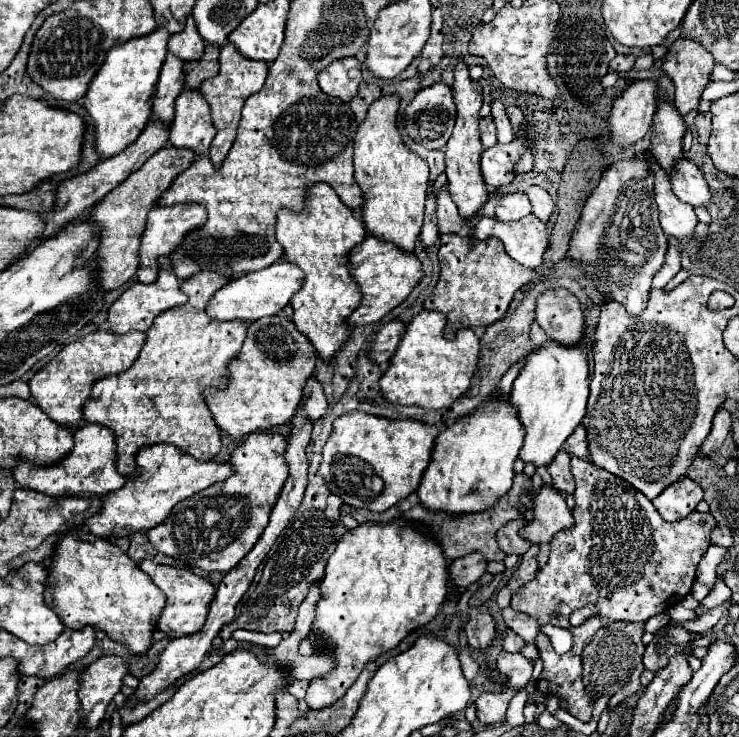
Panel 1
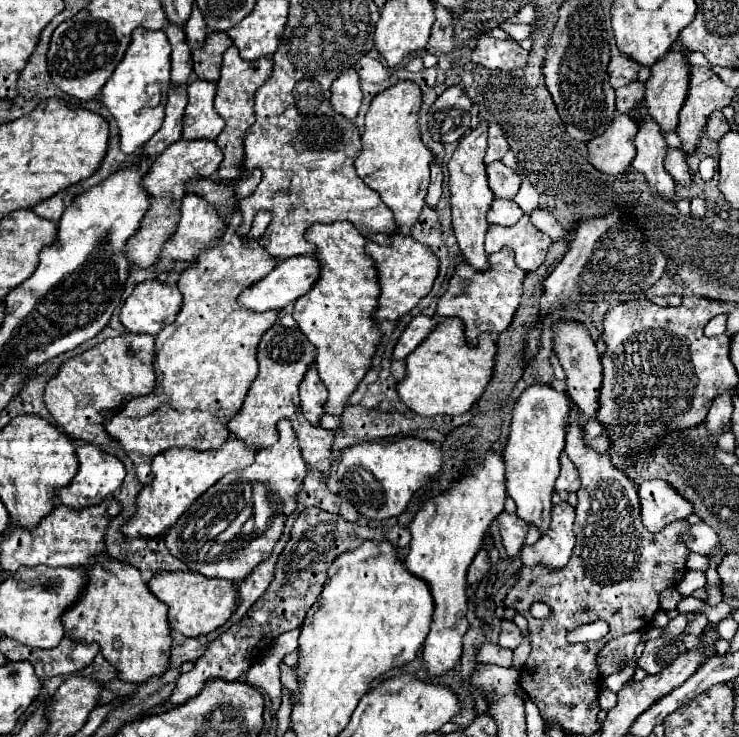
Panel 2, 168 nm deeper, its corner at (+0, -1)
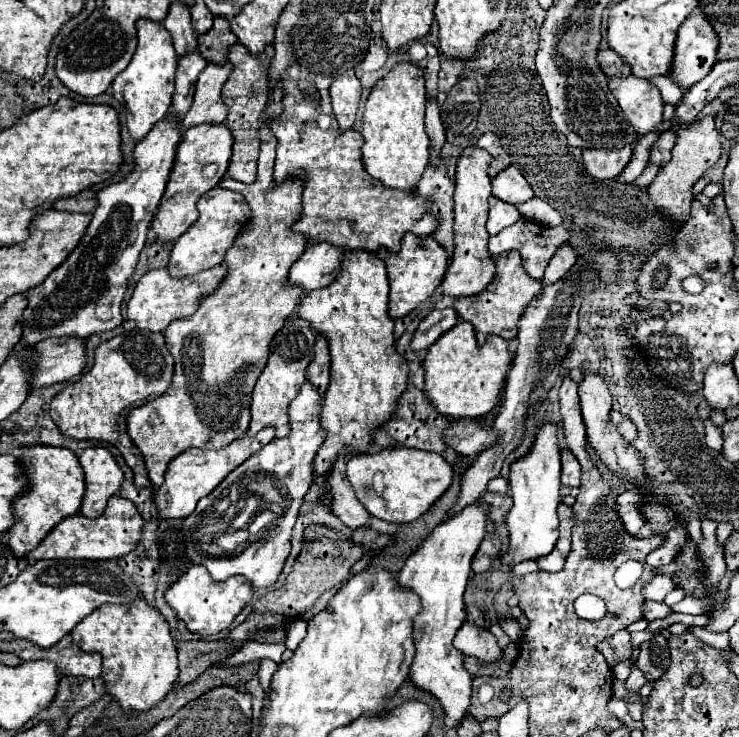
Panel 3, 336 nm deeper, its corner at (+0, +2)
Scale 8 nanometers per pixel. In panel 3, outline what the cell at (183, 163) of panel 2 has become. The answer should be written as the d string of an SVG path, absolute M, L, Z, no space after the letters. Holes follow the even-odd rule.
M204 124L194 126L184 132L184 138L176 152L176 162L166 186L166 192L160 200L158 214L152 222L152 232L158 240L176 240L182 236L198 218L196 202L200 196L204 196L208 190L212 190L226 174L230 154L232 154L234 136L226 124Z

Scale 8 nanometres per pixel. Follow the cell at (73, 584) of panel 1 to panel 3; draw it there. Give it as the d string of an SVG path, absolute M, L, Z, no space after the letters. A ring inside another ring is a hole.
M140 598L132 606L108 604L94 610L76 624L70 636L84 652L98 652L102 656L100 676L106 692L126 712L146 712L154 708L178 680L178 650L170 636L170 628L160 612Z

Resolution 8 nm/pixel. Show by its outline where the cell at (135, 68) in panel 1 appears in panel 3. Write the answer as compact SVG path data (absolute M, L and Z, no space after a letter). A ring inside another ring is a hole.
M140 18L136 22L138 28L138 46L136 52L124 72L116 76L112 82L112 90L116 100L124 106L126 110L126 122L130 136L136 140L142 140L156 122L168 114L170 104L172 104L172 94L174 94L174 72L178 64L178 54L172 46L172 38L168 30L152 20Z

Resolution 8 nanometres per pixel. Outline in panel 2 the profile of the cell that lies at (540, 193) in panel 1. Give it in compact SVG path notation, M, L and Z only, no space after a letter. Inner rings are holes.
M540 207L540 209L534 209L530 213L530 221L536 225L536 229L548 233L552 237L552 241L556 239L562 239L566 235L566 229L556 221L556 217L552 215L552 211Z

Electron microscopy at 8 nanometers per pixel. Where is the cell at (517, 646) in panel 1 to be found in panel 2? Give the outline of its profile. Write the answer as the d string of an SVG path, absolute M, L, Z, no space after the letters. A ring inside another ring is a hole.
M502 621L502 633L500 633L500 645L506 649L516 649L522 641L520 629L512 621Z

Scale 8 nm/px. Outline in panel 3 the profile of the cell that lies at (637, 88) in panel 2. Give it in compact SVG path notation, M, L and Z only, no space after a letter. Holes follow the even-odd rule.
M608 78L608 86L616 96L626 120L636 126L638 138L658 128L662 122L664 100L660 90L644 78Z

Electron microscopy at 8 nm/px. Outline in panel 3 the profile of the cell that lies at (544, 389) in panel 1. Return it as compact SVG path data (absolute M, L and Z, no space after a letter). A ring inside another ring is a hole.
M544 424L530 454L510 466L510 494L514 504L506 516L508 552L502 556L502 562L508 566L550 554L558 540L556 508L560 502L560 450L556 444L556 430L558 426Z

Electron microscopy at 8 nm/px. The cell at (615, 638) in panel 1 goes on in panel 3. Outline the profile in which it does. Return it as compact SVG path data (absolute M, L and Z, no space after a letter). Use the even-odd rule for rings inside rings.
M620 630L614 636L602 640L596 644L598 652L604 654L606 662L610 668L614 668L618 662L628 660L632 656L632 642L630 642L630 632L628 630Z

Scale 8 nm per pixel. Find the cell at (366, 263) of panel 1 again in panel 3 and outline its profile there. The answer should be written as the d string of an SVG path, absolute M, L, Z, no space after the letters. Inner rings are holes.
M406 234L402 240L400 252L388 252L382 250L378 256L386 262L388 268L388 280L390 280L390 310L388 314L392 318L404 318L410 314L420 302L428 300L432 292L438 288L438 284L444 278L446 266L448 266L448 252L444 246L440 246L434 238L416 238L414 234Z

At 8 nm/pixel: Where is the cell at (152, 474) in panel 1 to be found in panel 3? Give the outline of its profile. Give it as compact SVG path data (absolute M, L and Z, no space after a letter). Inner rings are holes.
M264 428L260 430L256 436L246 436L240 440L234 440L230 446L224 446L220 450L200 450L200 448L190 448L186 452L182 452L180 456L176 456L168 470L166 470L166 480L164 484L156 490L154 502L158 506L160 512L160 520L166 518L186 518L188 514L194 512L196 504L200 498L208 496L234 468L238 468L246 458L250 458L252 454L256 454L262 446L266 446L268 442L272 442L274 430L272 428Z

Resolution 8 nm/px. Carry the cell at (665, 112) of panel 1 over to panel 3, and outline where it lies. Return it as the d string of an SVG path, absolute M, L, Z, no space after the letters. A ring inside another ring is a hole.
M696 6L696 10L692 10L692 14L678 30L670 78L682 90L688 90L696 82L700 82L700 78L704 78L716 64L716 46L718 38L712 30L712 24L708 22L708 18L704 18L704 10Z

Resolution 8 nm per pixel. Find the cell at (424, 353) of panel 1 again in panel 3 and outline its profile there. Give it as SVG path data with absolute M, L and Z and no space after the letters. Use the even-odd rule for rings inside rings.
M460 320L428 348L422 366L426 370L424 394L440 414L450 418L480 418L502 400L506 376L512 368L512 352L510 344L500 336L488 336L486 350L482 350L476 342L474 326Z

